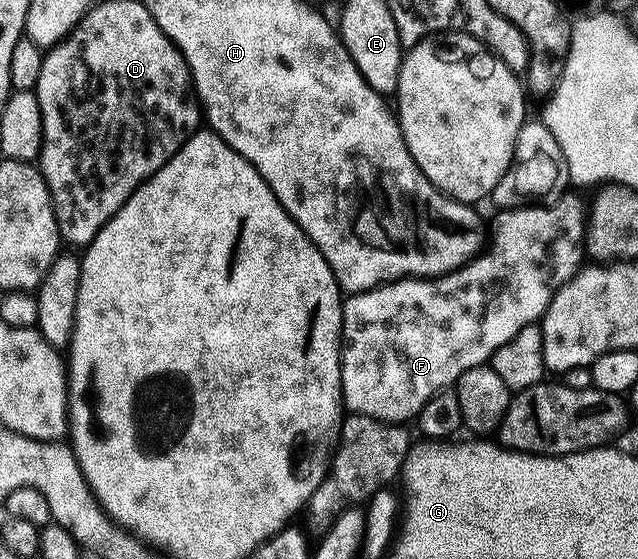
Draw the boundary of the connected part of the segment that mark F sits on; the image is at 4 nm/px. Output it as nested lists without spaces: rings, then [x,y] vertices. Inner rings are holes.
[[[566,193],[548,205],[530,205],[528,207],[515,207],[501,209],[496,212],[493,219],[493,235],[491,231],[491,246],[484,253],[478,254],[469,260],[464,267],[458,267],[447,275],[439,275],[432,279],[429,277],[406,277],[391,283],[383,283],[370,289],[350,294],[341,305],[341,402],[346,412],[355,415],[366,415],[372,419],[381,419],[385,423],[405,425],[416,420],[417,414],[427,405],[427,401],[437,391],[452,388],[460,375],[467,373],[467,369],[488,364],[493,354],[519,329],[537,323],[545,310],[549,308],[551,293],[564,285],[573,275],[577,274],[583,263],[583,244],[585,242],[586,208],[572,193]]]

